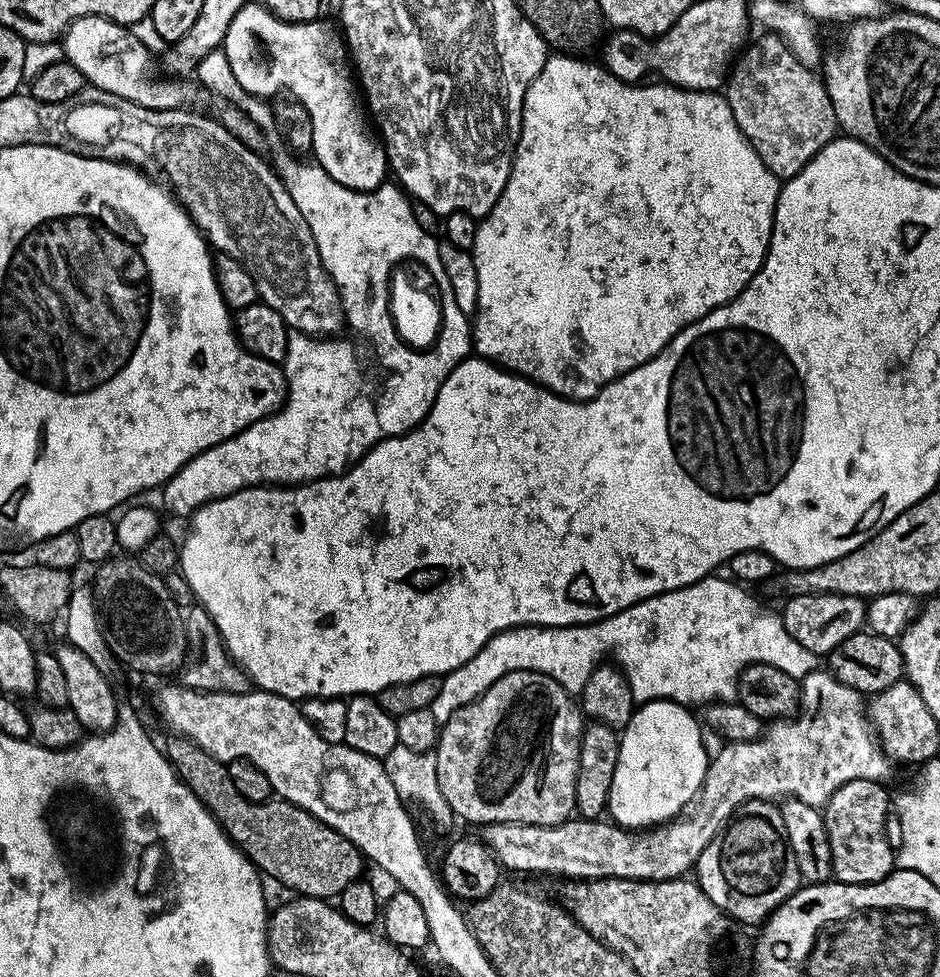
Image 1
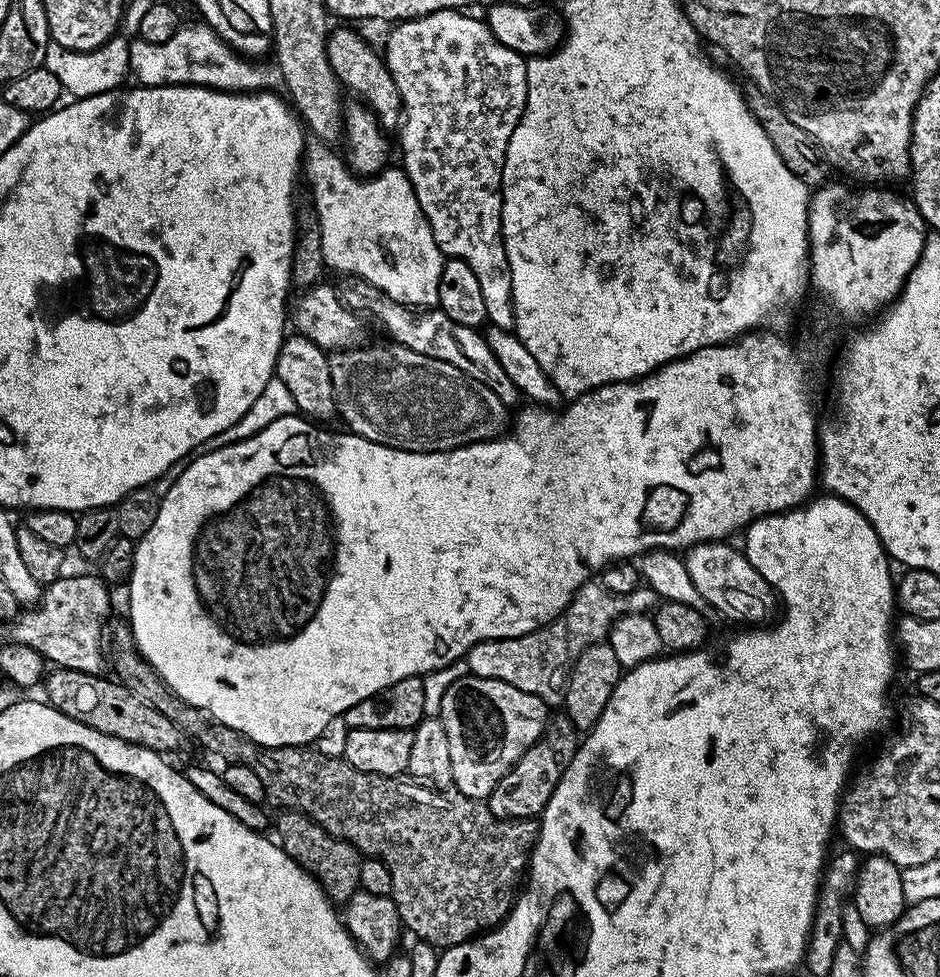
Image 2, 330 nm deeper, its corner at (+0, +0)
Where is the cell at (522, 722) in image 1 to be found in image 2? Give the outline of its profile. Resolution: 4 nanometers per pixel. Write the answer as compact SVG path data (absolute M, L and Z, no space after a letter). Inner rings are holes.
M469 674L458 678L458 682L442 694L438 719L446 726L446 738L450 738L450 767L454 769L452 783L455 791L461 796L484 800L514 766L514 762L518 762L518 758L522 758L527 748L534 746L536 739L544 733L544 725L550 719L550 708L542 698L526 694L518 690L518 686Z

